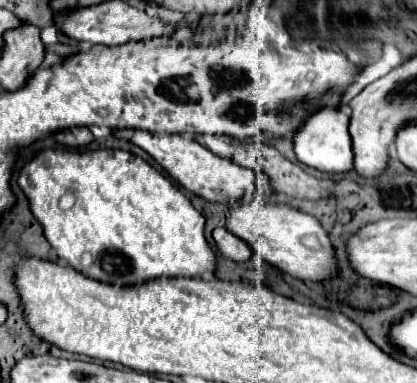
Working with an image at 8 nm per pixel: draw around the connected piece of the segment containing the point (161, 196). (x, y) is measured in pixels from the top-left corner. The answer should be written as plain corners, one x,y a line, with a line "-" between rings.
49,149
27,163
19,185
29,197
31,211
43,223
47,241
59,259
81,271
85,277
117,287
143,285
155,277
199,279
217,271
217,255
205,239
205,217
181,195
181,191
141,157
121,149
65,151

